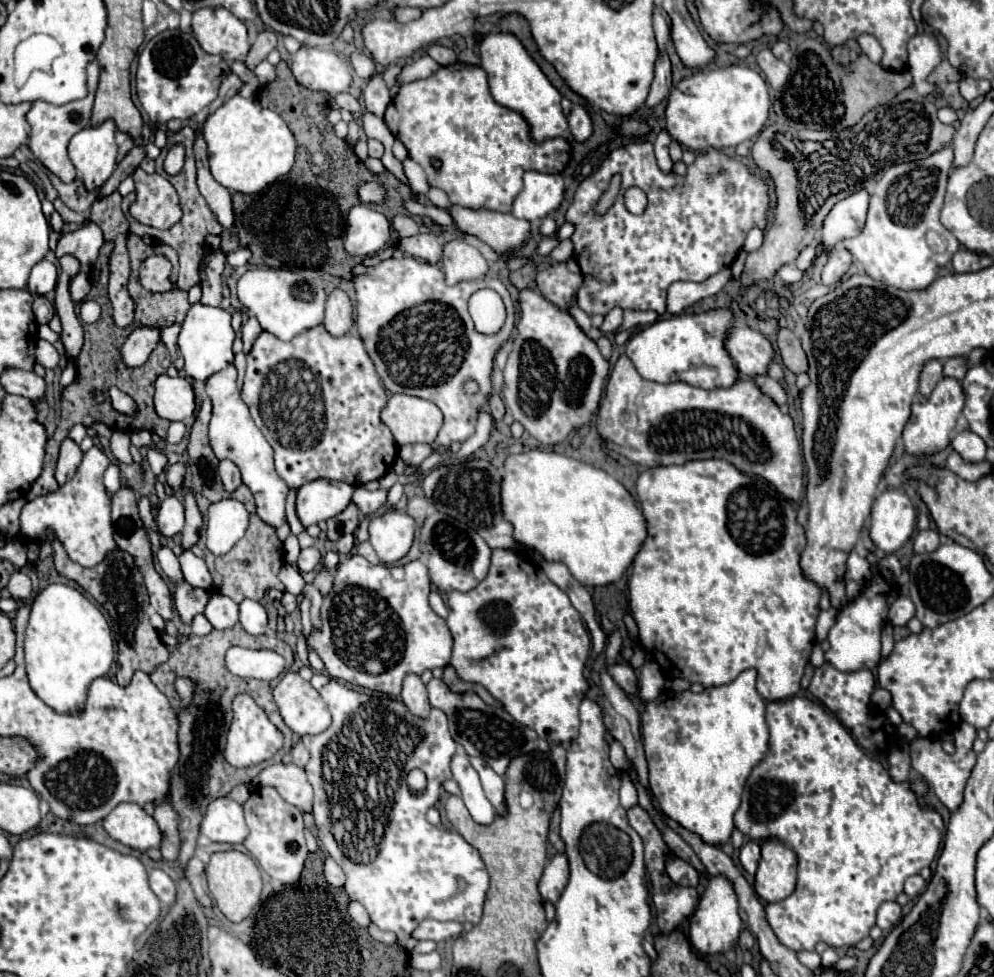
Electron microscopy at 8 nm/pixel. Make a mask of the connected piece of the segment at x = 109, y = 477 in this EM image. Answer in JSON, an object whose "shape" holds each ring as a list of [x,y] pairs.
{"shape":[[[111,464],[105,470],[105,488],[109,494],[115,494],[121,488],[121,470],[117,464]]]}

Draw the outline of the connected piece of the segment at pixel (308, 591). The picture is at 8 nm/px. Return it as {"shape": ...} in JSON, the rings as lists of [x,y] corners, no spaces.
{"shape":[[[305,584],[303,596],[307,596],[311,600],[311,622],[313,622],[313,626],[321,626],[321,622],[319,622],[319,606],[321,606],[321,598],[323,598],[321,592],[313,584]]]}

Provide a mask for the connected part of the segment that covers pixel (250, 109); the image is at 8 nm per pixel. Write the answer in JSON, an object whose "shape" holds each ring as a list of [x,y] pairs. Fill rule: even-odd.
{"shape":[[[239,94],[207,116],[203,124],[203,138],[207,142],[213,178],[233,192],[255,194],[285,176],[295,162],[295,138],[281,116],[263,108],[257,100],[243,98]]]}

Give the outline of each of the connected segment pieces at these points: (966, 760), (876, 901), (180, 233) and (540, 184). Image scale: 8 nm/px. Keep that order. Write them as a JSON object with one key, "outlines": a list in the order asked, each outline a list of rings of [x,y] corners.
{"outlines":[[[[961,722],[957,728],[957,740],[955,740],[955,752],[953,754],[943,752],[941,742],[935,738],[915,738],[909,746],[913,770],[929,784],[929,788],[937,794],[937,798],[951,812],[955,812],[959,808],[959,804],[963,802],[965,780],[969,778],[969,772],[973,770],[973,764],[977,762],[977,754],[973,750],[973,740],[975,740],[975,728],[969,726],[967,722]]],[[[793,696],[789,700],[779,700],[779,702],[769,702],[767,704],[767,726],[769,726],[769,750],[767,756],[751,770],[747,782],[745,782],[745,790],[741,796],[741,806],[735,812],[735,826],[749,838],[753,840],[765,840],[765,838],[775,838],[783,844],[787,844],[799,858],[799,866],[797,866],[797,888],[795,892],[775,904],[767,904],[765,912],[767,912],[767,920],[769,926],[773,928],[775,936],[779,938],[779,942],[795,952],[799,950],[813,950],[817,942],[825,942],[833,948],[845,946],[851,948],[857,942],[861,942],[865,936],[869,936],[871,928],[875,926],[875,914],[877,908],[881,906],[881,902],[885,900],[895,900],[901,892],[903,892],[903,882],[905,878],[919,874],[921,868],[931,866],[931,862],[935,860],[937,852],[939,852],[939,844],[941,844],[941,836],[945,830],[943,818],[941,814],[933,808],[933,806],[919,806],[915,792],[911,790],[911,782],[895,782],[887,768],[869,758],[853,740],[853,736],[839,724],[839,720],[829,714],[827,710],[823,710],[823,706],[819,706],[817,702],[809,700],[809,698],[801,698],[801,696]]],[[[183,126],[179,132],[173,132],[169,134],[167,142],[181,142],[185,146],[185,166],[179,174],[175,176],[169,176],[171,178],[171,184],[175,186],[177,194],[179,194],[179,200],[181,200],[181,208],[183,208],[183,218],[179,224],[175,224],[173,228],[169,228],[167,232],[161,232],[157,228],[151,228],[151,226],[143,226],[139,224],[134,218],[131,218],[129,214],[129,206],[133,204],[136,199],[135,192],[132,192],[123,198],[123,212],[129,220],[129,232],[137,234],[137,236],[151,236],[151,238],[157,238],[159,242],[163,244],[169,244],[171,248],[177,250],[179,254],[179,276],[177,276],[177,286],[183,288],[183,290],[189,290],[191,286],[199,284],[199,262],[201,262],[201,256],[205,254],[205,236],[207,234],[221,234],[221,226],[219,222],[215,220],[215,216],[211,214],[205,198],[201,196],[199,188],[197,188],[197,180],[195,180],[195,156],[193,156],[193,140],[195,140],[195,130],[189,128],[189,126]]],[[[533,170],[525,172],[523,190],[513,200],[511,214],[529,222],[541,220],[559,208],[563,200],[563,190],[565,188],[561,174],[543,174]]]]}

